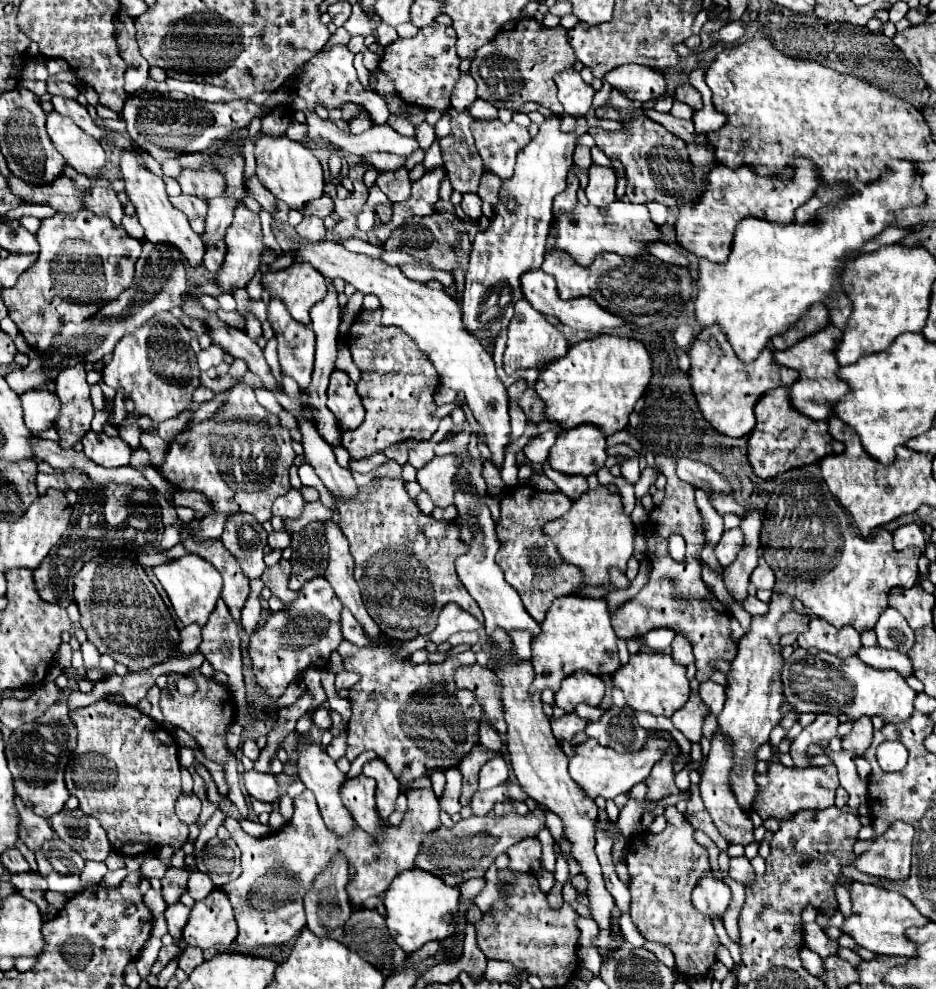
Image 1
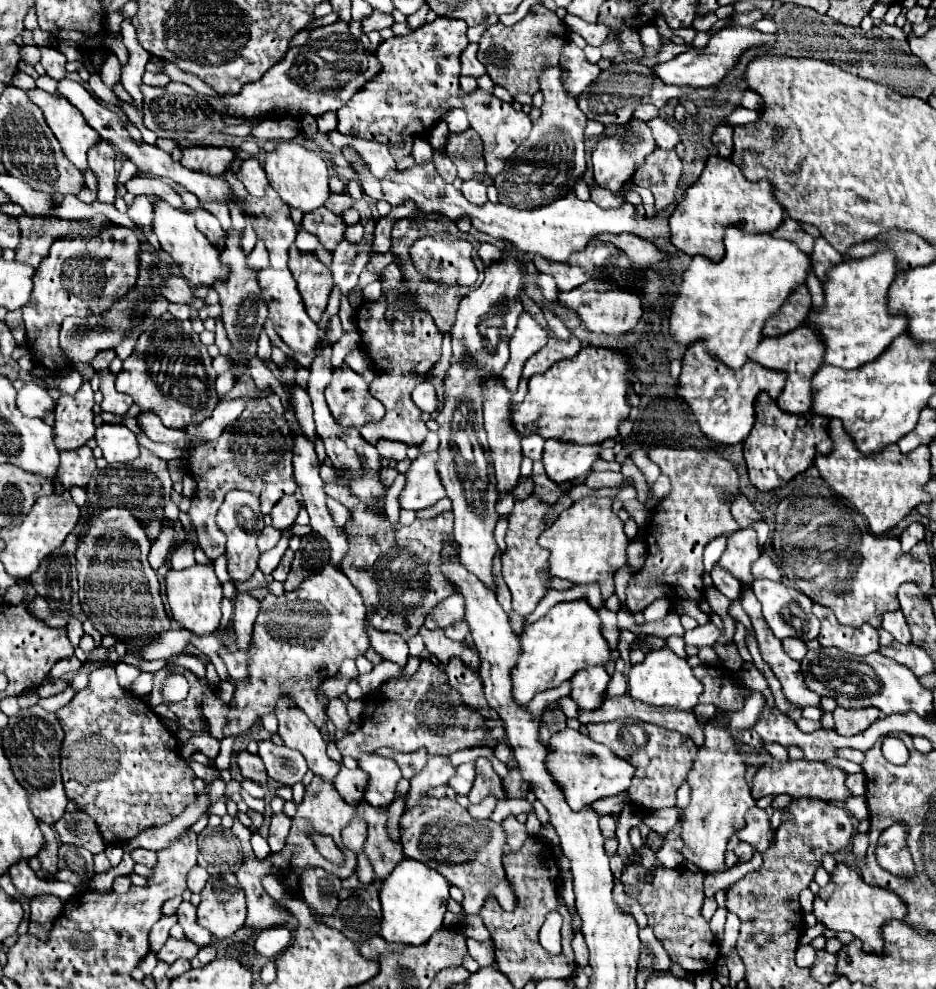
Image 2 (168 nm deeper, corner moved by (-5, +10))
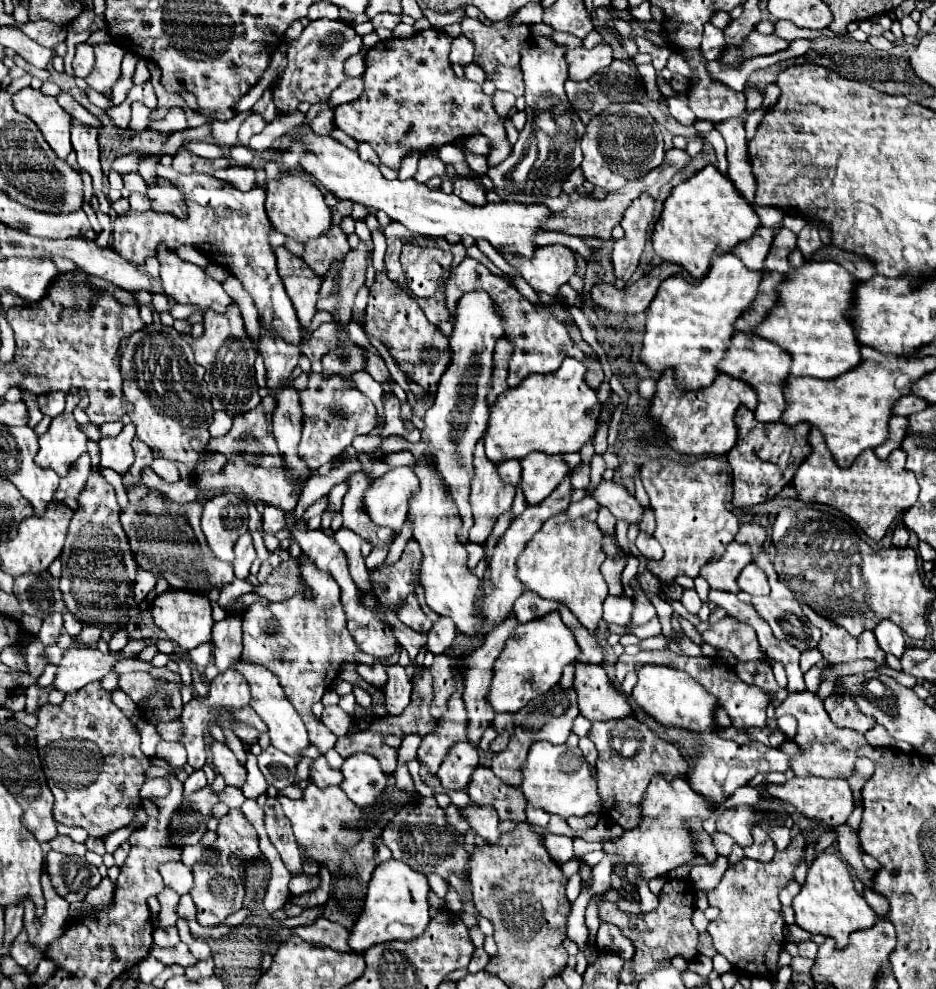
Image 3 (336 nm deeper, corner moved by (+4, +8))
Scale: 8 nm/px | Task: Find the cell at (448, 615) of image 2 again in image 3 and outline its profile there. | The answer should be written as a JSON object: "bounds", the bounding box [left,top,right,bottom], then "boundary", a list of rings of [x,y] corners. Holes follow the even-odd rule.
{"bounds":[397,595,431,631],"boundary":[[[407,595],[405,601],[399,603],[399,611],[397,611],[401,623],[405,623],[407,627],[413,627],[415,631],[429,631],[431,629],[431,621],[427,619],[427,615],[423,613],[421,605],[417,603],[415,595]]]}

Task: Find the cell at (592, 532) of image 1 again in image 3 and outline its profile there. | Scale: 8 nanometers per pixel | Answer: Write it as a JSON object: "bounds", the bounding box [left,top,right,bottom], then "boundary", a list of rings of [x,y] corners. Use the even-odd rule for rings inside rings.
{"bounds":[517,513,609,633],"boundary":[[[567,513],[555,515],[555,519],[547,519],[541,531],[527,543],[525,551],[517,559],[517,579],[533,593],[543,599],[559,601],[569,607],[569,611],[577,617],[577,621],[589,631],[595,633],[603,613],[603,601],[609,595],[607,583],[599,571],[605,561],[601,549],[603,531],[597,523],[585,521],[583,517],[569,521]]]}

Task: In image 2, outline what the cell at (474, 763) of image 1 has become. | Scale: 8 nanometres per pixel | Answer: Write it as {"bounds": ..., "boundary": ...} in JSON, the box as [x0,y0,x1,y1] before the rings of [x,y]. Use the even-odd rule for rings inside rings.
{"bounds":[468,757,506,803],"boundary":[[[480,757],[476,759],[476,779],[474,779],[472,791],[468,793],[468,799],[470,803],[480,803],[488,795],[494,795],[498,799],[506,797],[502,791],[502,781],[492,769],[492,761],[486,757]]]}

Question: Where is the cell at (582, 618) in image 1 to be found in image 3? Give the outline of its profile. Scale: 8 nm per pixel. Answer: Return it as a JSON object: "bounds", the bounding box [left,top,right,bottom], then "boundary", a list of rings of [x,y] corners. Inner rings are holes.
{"bounds":[487,611,579,713],"boundary":[[[556,611],[528,623],[520,624],[507,639],[505,649],[499,653],[493,679],[487,693],[487,701],[497,713],[517,713],[523,709],[535,695],[547,693],[561,679],[565,665],[575,663],[579,647],[569,627],[563,625]]]}

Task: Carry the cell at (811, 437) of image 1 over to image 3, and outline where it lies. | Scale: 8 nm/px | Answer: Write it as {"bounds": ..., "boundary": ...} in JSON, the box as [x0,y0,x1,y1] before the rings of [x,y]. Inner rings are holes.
{"bounds":[727,407,811,509],"boundary":[[[739,407],[735,415],[735,425],[739,431],[739,439],[735,447],[729,451],[727,461],[733,471],[733,507],[743,509],[757,503],[765,503],[773,499],[785,485],[791,483],[797,467],[807,459],[811,447],[807,443],[809,425],[783,425],[783,423],[759,423],[747,407]]]}

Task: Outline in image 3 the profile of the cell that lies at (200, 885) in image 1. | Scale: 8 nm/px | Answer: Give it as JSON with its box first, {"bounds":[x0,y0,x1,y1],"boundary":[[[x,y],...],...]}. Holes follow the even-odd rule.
{"bounds":[159,861,193,895],"boundary":[[[171,861],[171,863],[163,863],[159,865],[159,875],[163,877],[165,887],[171,887],[173,891],[177,891],[179,895],[185,895],[191,891],[191,883],[193,883],[193,875],[191,869],[185,867],[181,861]]]}

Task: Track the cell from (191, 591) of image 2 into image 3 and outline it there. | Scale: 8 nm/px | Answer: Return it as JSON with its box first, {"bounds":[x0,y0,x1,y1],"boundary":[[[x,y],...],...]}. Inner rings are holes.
{"bounds":[151,591,213,651],"boundary":[[[165,591],[153,599],[151,615],[153,623],[161,631],[165,631],[167,639],[177,643],[185,651],[191,651],[203,643],[211,643],[213,619],[211,619],[211,603],[205,595],[197,595],[191,591]]]}

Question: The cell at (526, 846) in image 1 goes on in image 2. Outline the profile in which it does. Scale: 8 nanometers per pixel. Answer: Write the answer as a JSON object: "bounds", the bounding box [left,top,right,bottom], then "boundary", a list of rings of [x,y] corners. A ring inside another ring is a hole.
{"bounds":[502,815,534,851],"boundary":[[[514,815],[506,817],[506,819],[502,821],[502,825],[506,827],[506,833],[508,833],[508,845],[510,845],[512,851],[520,849],[530,837],[534,837],[534,835],[530,835],[530,833],[526,831],[526,825],[520,823]]]}

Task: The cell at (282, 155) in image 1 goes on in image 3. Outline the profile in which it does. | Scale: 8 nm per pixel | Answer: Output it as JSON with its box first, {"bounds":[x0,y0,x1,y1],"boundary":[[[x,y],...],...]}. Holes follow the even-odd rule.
{"bounds":[265,171,331,243],"boundary":[[[299,171],[281,173],[279,179],[267,181],[267,201],[265,201],[267,217],[271,227],[287,237],[293,237],[299,243],[307,243],[309,239],[321,237],[331,227],[331,209],[323,201],[323,193],[303,177]]]}

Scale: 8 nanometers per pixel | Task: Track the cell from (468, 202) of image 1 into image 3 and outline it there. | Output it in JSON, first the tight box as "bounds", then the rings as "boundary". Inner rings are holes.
{"bounds":[453,179,487,205],"boundary":[[[459,179],[453,183],[453,193],[459,195],[463,201],[471,203],[471,205],[485,205],[487,203],[487,191],[481,185],[481,181],[473,181],[473,179]]]}

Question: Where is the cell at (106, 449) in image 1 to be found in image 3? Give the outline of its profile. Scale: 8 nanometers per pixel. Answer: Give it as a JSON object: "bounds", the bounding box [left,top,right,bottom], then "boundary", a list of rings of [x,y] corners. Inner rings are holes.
{"bounds":[101,423,135,475],"boundary":[[[129,423],[123,427],[123,431],[117,437],[101,439],[101,467],[113,469],[119,475],[127,473],[129,467],[133,465],[133,449],[131,449],[131,439],[135,437],[135,425]]]}

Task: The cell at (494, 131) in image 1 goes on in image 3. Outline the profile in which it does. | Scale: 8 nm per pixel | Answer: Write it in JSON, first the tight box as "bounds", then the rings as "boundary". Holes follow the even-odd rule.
{"bounds":[335,29,511,169],"boundary":[[[427,29],[427,31],[421,31],[421,33],[413,35],[411,39],[397,39],[397,37],[391,37],[391,39],[387,39],[387,41],[379,41],[377,45],[373,45],[373,47],[365,53],[363,93],[361,93],[359,99],[335,107],[335,125],[337,125],[341,131],[345,131],[347,135],[351,135],[355,141],[369,143],[369,145],[375,149],[375,153],[379,155],[379,161],[381,161],[383,165],[391,167],[391,169],[399,169],[401,159],[403,159],[407,153],[411,153],[411,151],[419,151],[419,153],[433,151],[433,149],[439,149],[439,147],[443,147],[443,145],[447,145],[447,143],[457,143],[457,141],[461,141],[461,139],[465,139],[465,137],[471,137],[471,135],[485,135],[485,137],[491,139],[491,143],[493,143],[493,151],[489,153],[487,159],[489,159],[489,165],[499,165],[499,163],[507,157],[507,153],[511,153],[509,143],[507,143],[507,139],[505,139],[505,127],[503,127],[503,121],[501,121],[501,117],[495,113],[493,103],[491,103],[491,97],[483,93],[481,85],[471,83],[471,81],[467,81],[467,79],[459,79],[459,77],[453,73],[451,63],[449,63],[449,47],[451,47],[451,41],[453,41],[453,39],[451,39],[449,35],[445,35],[443,31],[439,31],[439,29]]]}

